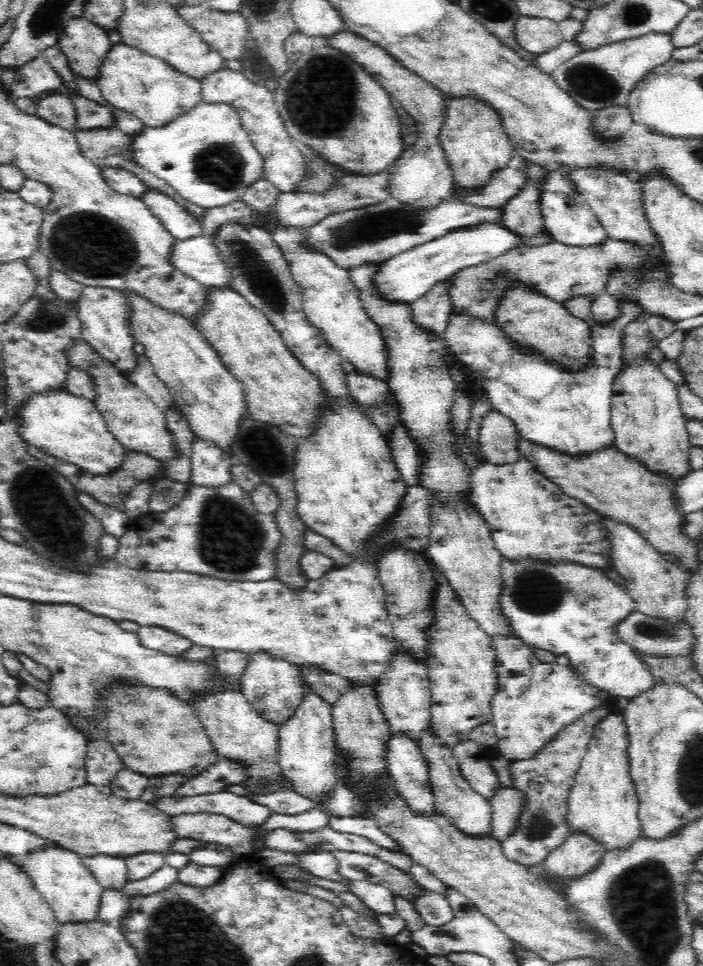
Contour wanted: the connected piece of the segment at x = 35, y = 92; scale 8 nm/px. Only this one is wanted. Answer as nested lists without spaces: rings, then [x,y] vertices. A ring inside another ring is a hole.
[[[44,55],[18,72],[5,72],[3,70],[2,82],[14,89],[17,97],[45,96],[50,90],[56,90],[63,84],[58,71],[50,64]]]

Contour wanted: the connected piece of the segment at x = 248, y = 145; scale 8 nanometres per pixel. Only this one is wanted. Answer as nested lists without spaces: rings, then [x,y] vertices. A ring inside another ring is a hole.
[[[228,101],[201,102],[190,112],[166,124],[166,127],[147,128],[140,137],[134,138],[135,150],[137,150],[135,158],[147,170],[168,181],[186,200],[208,210],[244,201],[252,186],[265,179],[264,156],[251,142],[250,134],[240,117],[240,111]]]

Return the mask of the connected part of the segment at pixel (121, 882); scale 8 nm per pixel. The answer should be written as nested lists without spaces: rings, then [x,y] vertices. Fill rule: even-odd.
[[[84,856],[81,861],[94,873],[96,880],[105,890],[124,893],[131,881],[125,859],[113,856]]]

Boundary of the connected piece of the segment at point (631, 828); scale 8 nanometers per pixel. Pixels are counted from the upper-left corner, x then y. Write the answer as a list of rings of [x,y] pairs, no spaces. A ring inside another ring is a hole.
[[[619,709],[602,720],[590,743],[589,752],[567,792],[563,819],[569,834],[581,834],[600,844],[605,854],[622,854],[642,840],[643,832],[638,816],[640,801],[629,775],[627,728]]]

